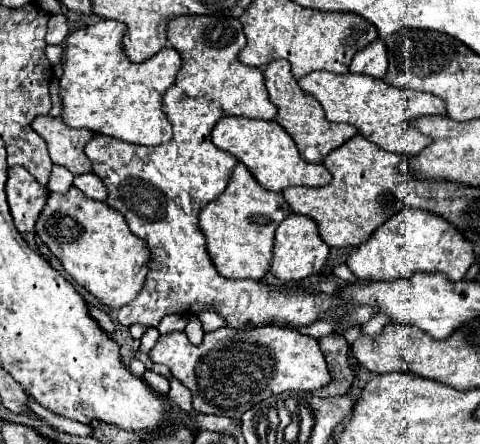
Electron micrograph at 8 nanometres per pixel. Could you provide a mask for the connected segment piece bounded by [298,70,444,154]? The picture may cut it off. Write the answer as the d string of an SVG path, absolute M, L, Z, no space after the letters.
M322 70L300 78L298 84L306 94L314 96L324 106L324 114L330 122L352 124L366 140L394 154L418 154L432 142L428 136L412 128L412 118L424 114L444 114L444 102L432 94L386 86L382 80L362 74L332 74Z

